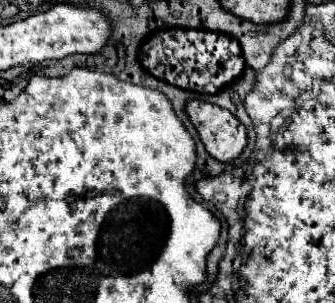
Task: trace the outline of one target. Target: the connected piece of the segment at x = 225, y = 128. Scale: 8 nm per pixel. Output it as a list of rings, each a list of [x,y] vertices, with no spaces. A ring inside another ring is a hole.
[[[188,100],[184,112],[212,158],[230,162],[240,156],[246,146],[246,128],[234,114],[202,100]]]

